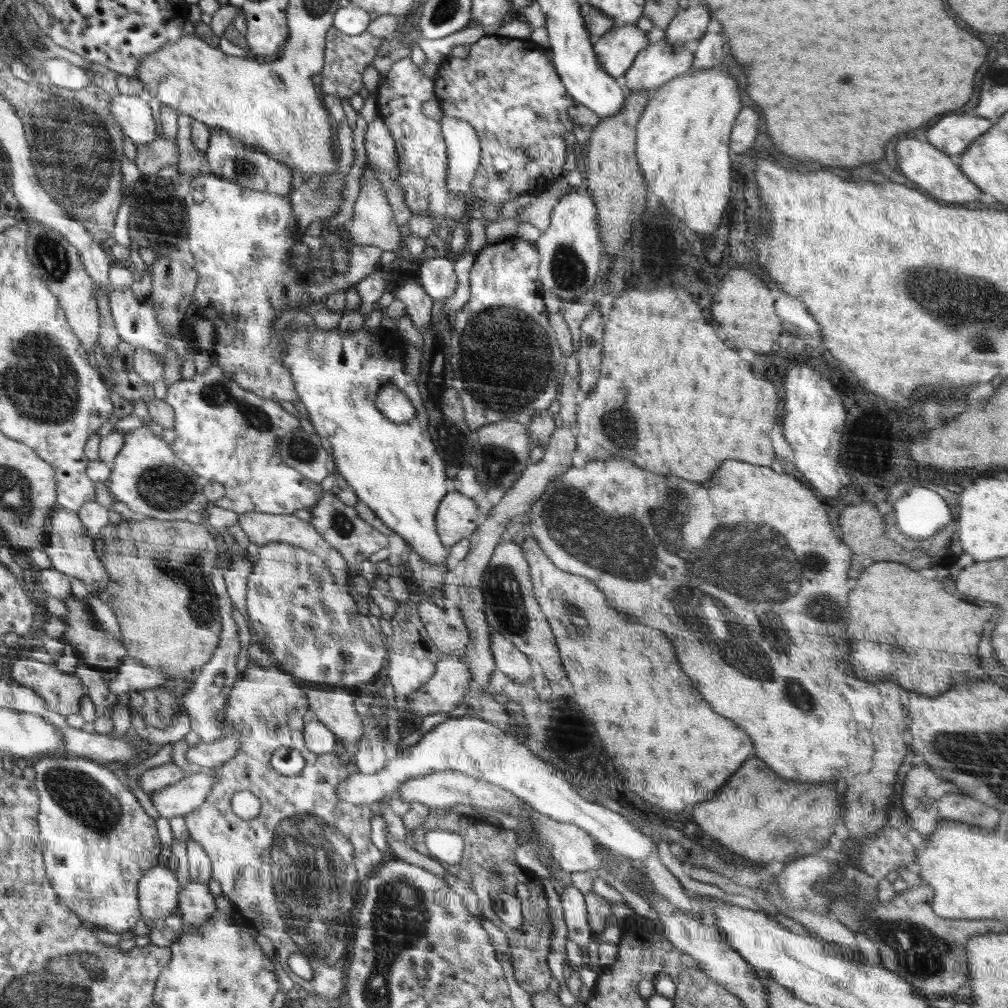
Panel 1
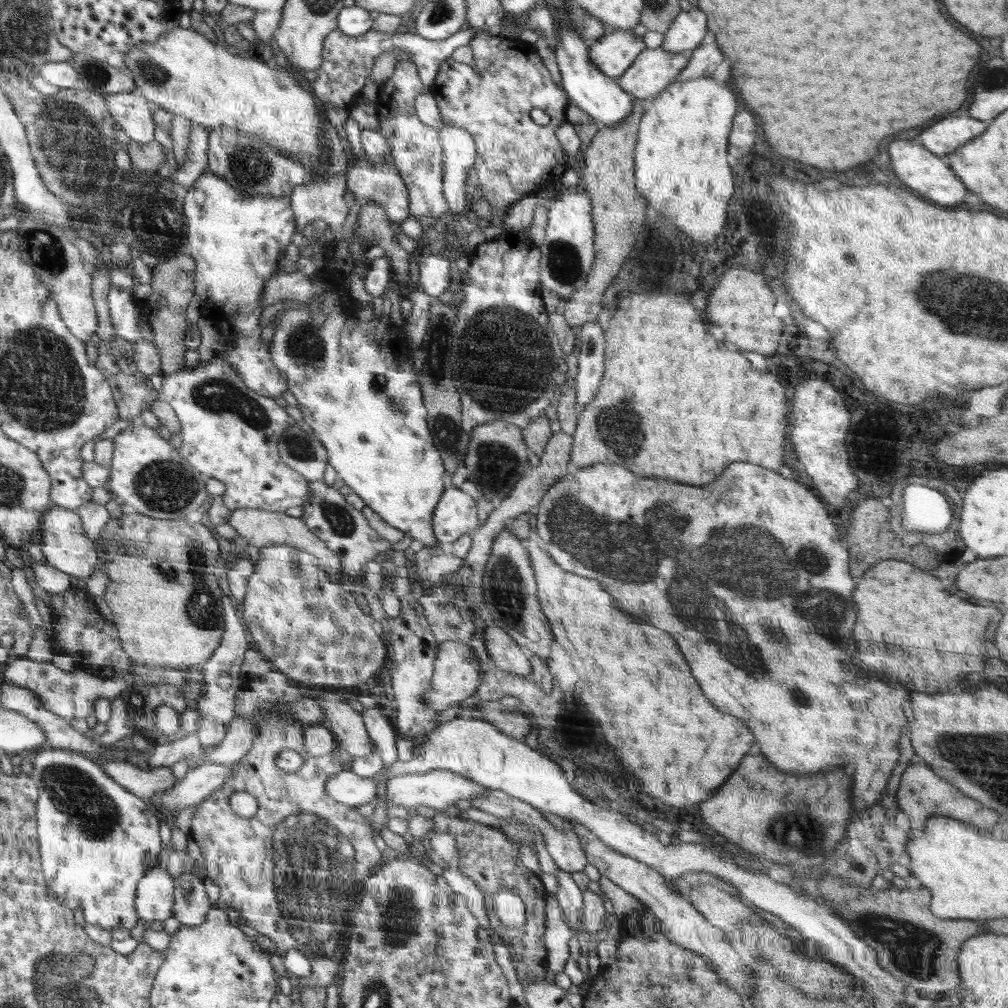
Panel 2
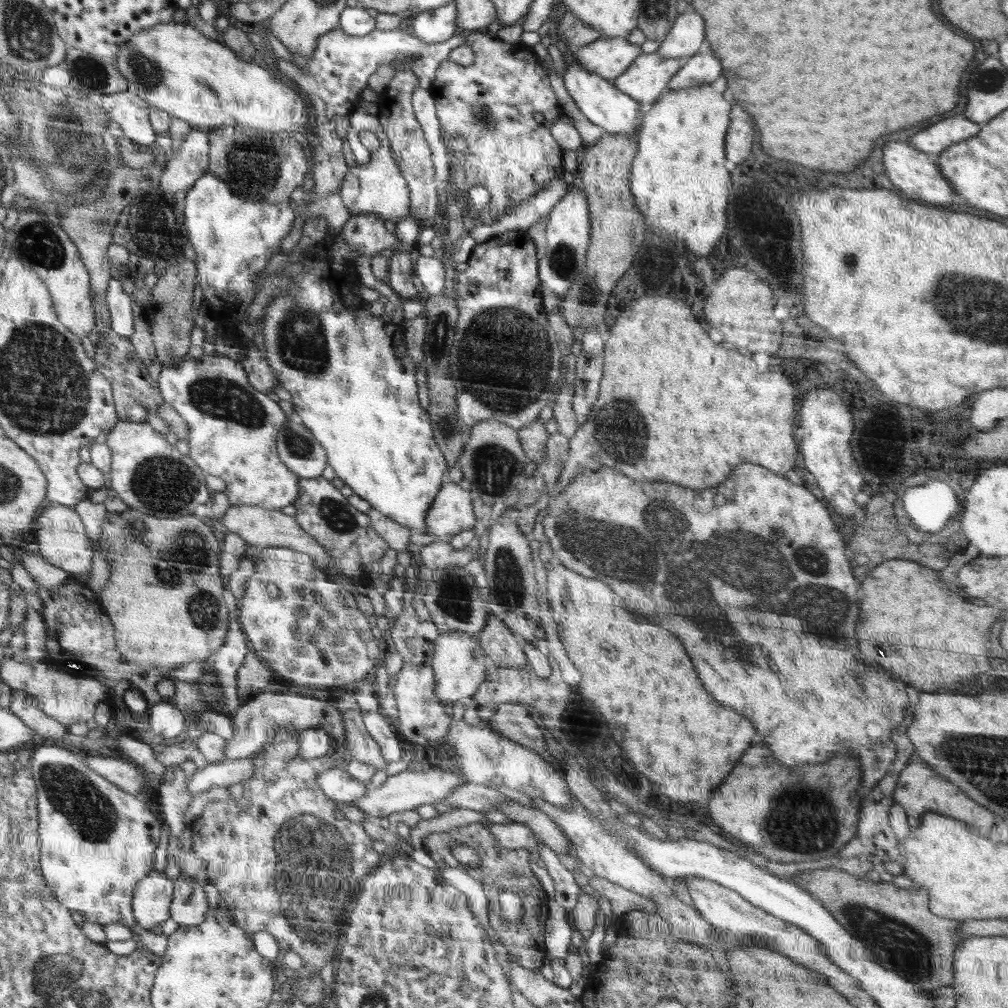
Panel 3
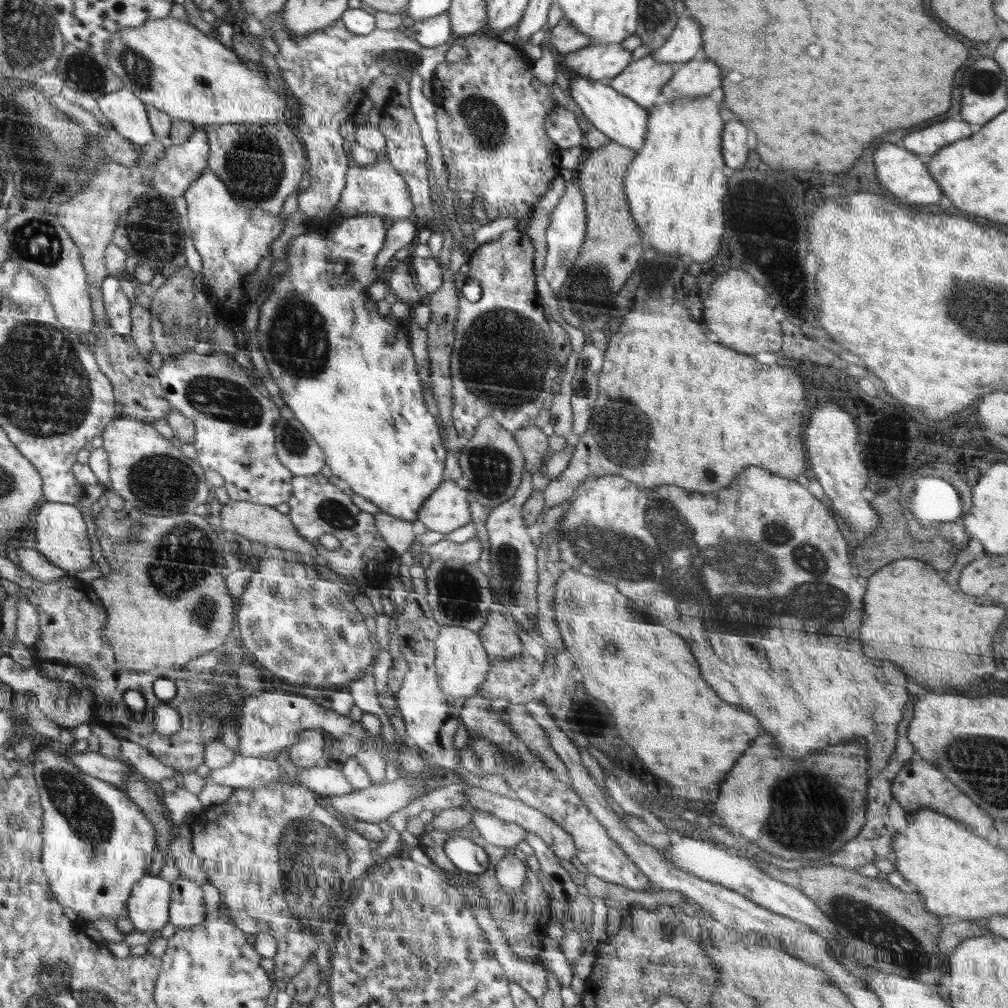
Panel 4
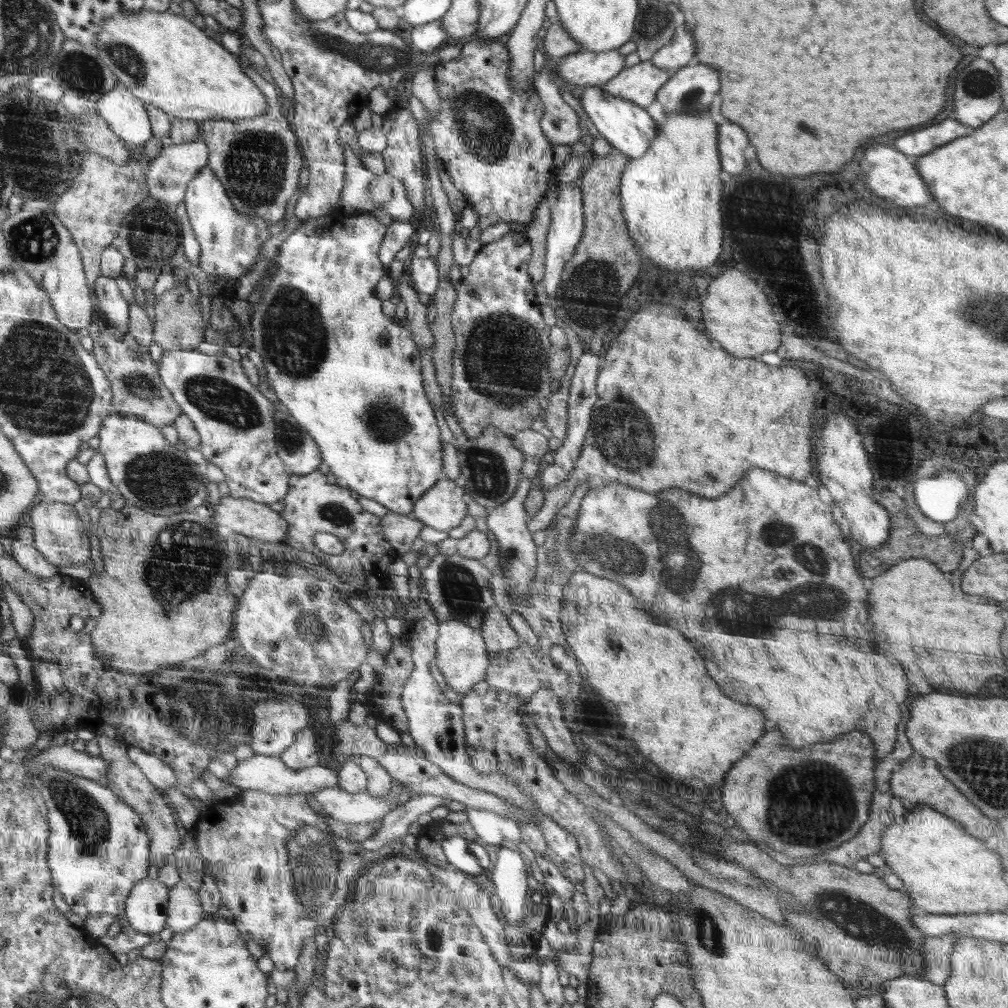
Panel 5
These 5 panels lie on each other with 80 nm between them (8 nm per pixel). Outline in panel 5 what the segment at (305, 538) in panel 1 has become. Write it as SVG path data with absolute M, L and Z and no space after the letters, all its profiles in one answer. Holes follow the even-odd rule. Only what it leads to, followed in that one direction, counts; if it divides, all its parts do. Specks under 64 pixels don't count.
M228 495L222 497L213 510L213 522L228 526L233 533L242 533L260 541L288 543L288 521L267 504Z

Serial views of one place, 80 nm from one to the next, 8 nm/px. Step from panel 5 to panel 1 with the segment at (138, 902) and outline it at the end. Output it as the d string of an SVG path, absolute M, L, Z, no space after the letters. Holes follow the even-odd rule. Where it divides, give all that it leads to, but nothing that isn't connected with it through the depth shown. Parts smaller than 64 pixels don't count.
M166 864L158 865L145 872L140 880L139 900L142 917L166 919L179 906L177 875Z

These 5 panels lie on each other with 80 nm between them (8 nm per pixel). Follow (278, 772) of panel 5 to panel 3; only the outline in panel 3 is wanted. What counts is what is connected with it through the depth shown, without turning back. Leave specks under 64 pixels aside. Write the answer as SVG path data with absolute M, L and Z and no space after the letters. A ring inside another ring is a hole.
M252 757L226 760L220 764L207 764L186 780L187 791L195 798L198 794L215 787L228 787L244 783L254 775ZM328 768L322 771L319 779L321 789L332 802L346 802L351 804L354 799L367 793L370 785L352 779L348 772L338 768Z

